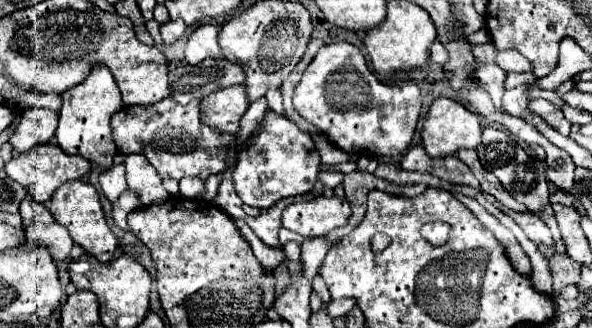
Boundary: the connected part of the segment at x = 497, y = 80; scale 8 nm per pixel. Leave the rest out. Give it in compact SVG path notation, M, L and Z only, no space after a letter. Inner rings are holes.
M475 63L475 77L485 85L485 89L489 91L491 99L501 99L505 89L503 89L503 81L505 81L505 71L499 65L481 65Z

